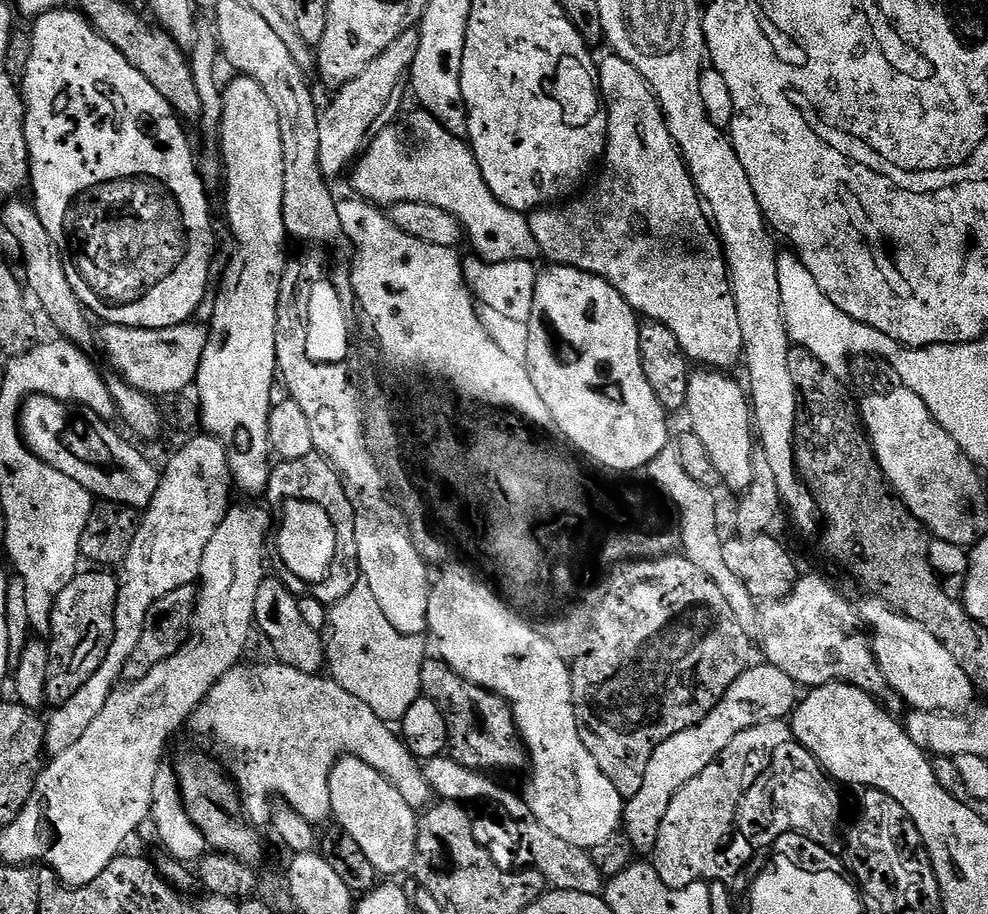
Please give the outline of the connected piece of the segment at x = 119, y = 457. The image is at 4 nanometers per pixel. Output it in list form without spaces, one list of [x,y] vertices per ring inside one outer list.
[[[30,396],[24,401],[24,407],[20,409],[20,434],[24,437],[24,443],[28,449],[42,462],[46,462],[54,470],[61,471],[67,477],[84,486],[96,498],[104,502],[125,504],[128,508],[143,510],[160,485],[160,472],[155,468],[134,445],[131,439],[123,440],[112,429],[109,421],[94,414],[89,408],[81,408],[64,403],[63,400],[55,400],[49,396]]]

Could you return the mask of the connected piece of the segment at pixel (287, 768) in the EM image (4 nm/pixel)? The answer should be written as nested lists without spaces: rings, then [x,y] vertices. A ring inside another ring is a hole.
[[[241,662],[235,664],[226,674],[222,674],[220,681],[214,685],[206,694],[204,701],[197,706],[192,712],[190,721],[190,729],[196,736],[209,736],[210,739],[216,740],[216,744],[232,759],[232,764],[236,767],[235,779],[238,781],[238,788],[244,791],[244,808],[250,815],[256,816],[264,808],[264,803],[268,800],[268,792],[284,792],[283,799],[287,803],[296,806],[304,806],[309,800],[310,803],[316,804],[316,812],[320,816],[327,817],[331,813],[330,806],[330,770],[336,764],[336,761],[342,756],[356,756],[362,762],[366,762],[370,766],[374,766],[374,770],[378,770],[383,776],[392,783],[398,790],[398,794],[402,794],[402,798],[406,798],[406,802],[414,809],[424,810],[433,803],[434,793],[432,787],[426,782],[423,769],[418,763],[412,751],[404,745],[403,739],[395,731],[392,732],[389,725],[382,718],[378,718],[378,714],[374,714],[374,710],[370,710],[370,706],[366,706],[366,702],[362,702],[358,698],[354,698],[354,694],[350,694],[350,690],[342,690],[342,686],[338,681],[332,679],[328,674],[306,674],[302,670],[294,670],[294,666],[286,666],[279,662],[271,662],[272,664],[248,664],[249,662]]]

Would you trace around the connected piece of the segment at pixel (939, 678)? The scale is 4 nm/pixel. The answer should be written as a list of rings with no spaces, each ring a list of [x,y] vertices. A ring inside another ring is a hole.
[[[875,598],[865,601],[864,605],[859,605],[858,611],[861,621],[870,629],[872,652],[886,682],[904,699],[905,705],[917,712],[960,714],[971,709],[972,683],[970,678],[966,678],[966,670],[954,662],[950,650],[946,650],[946,646],[942,646],[926,626],[895,612],[890,605]]]

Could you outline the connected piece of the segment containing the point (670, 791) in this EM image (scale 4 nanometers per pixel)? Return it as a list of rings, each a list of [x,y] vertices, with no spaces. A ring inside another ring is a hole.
[[[767,662],[753,663],[742,675],[722,694],[718,706],[702,718],[694,726],[682,730],[682,734],[674,734],[674,738],[666,738],[658,750],[650,758],[650,766],[646,766],[646,778],[642,778],[642,790],[638,794],[627,797],[624,805],[624,819],[622,821],[623,835],[630,838],[633,849],[637,853],[652,853],[658,842],[658,826],[662,826],[662,817],[666,815],[666,806],[690,782],[690,778],[698,778],[710,762],[742,734],[742,730],[750,730],[762,722],[783,720],[791,717],[797,703],[798,685],[790,678],[790,674],[782,674],[772,664]]]

